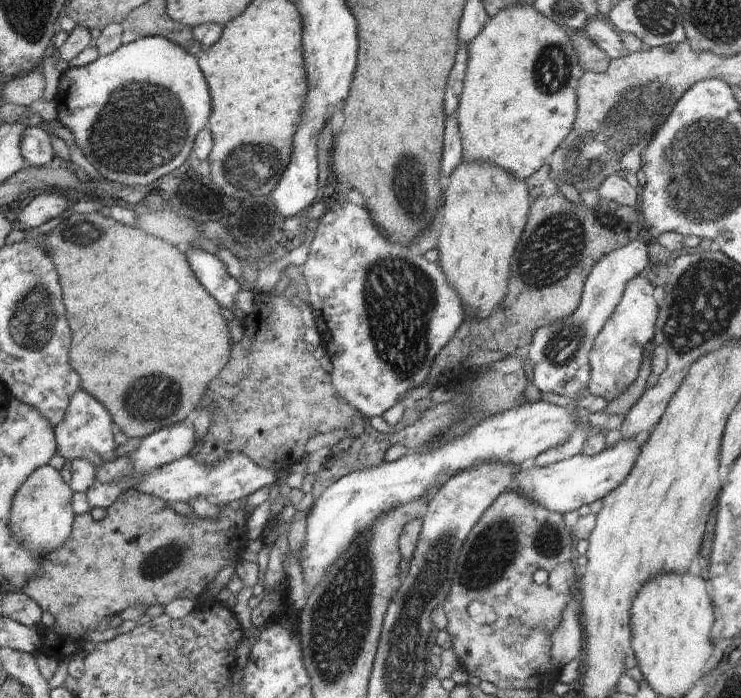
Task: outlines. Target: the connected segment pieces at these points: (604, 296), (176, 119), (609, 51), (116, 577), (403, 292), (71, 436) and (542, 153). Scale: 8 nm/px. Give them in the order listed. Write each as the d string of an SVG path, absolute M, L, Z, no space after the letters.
M641 240L629 241L626 246L603 256L586 277L578 308L566 318L534 331L528 357L532 366L532 380L541 392L554 392L575 400L587 395L590 378L589 352L604 323L612 316L622 298L626 283L638 276L649 260L649 246Z
M147 36L122 44L113 53L83 67L63 67L54 98L57 120L73 132L88 162L108 180L128 186L146 186L174 172L186 162L188 154L192 154L196 135L207 128L212 97L197 58L163 36Z
M607 19L590 20L583 28L586 38L589 38L598 48L601 48L611 59L617 59L628 54L621 43L620 35L614 31Z
M130 488L107 508L108 514L104 519L94 520L90 512L76 515L69 539L46 554L41 570L21 590L55 620L55 625L45 631L46 644L41 648L41 654L52 656L59 663L71 654L80 654L86 642L80 637L84 632L97 630L98 624L106 616L120 614L130 606L142 604L147 609L154 606L164 608L173 600L197 601L220 570L240 560L239 549L234 544L236 530L246 532L246 500L247 498L241 498L218 506L219 511L214 518L202 518L196 514L188 517L174 511L171 504Z
M332 196L328 200L326 214L315 224L312 224L312 228L309 230L309 239L310 252L306 262L300 266L300 271L304 275L307 284L309 305L313 308L315 327L321 338L321 345L324 346L325 353L330 356L330 360L332 361L332 384L340 398L344 399L354 408L357 408L364 417L382 416L386 410L392 408L392 406L401 400L402 395L408 394L408 390L418 388L418 386L427 382L429 374L431 374L435 356L452 340L460 325L466 320L465 307L462 304L461 297L447 283L446 276L444 276L442 269L437 263L430 262L422 255L418 255L409 246L406 247L400 243L390 242L388 237L375 224L365 205L356 205L351 201L348 202L348 200L339 202L338 198Z
M80 388L70 397L67 410L68 416L55 426L55 441L64 458L84 457L96 469L117 458L114 422L103 404Z
M518 4L500 11L496 16L489 18L485 27L478 33L478 36L472 39L472 42L467 46L467 69L463 80L463 91L457 111L455 112L457 127L461 136L461 145L464 154L463 160L468 158L466 163L472 161L488 161L504 169L507 173L514 175L515 179L518 178L524 181L529 176L532 176L534 172L538 172L550 160L553 152L562 144L566 136L568 136L577 113L577 96L575 90L583 70L580 68L576 51L570 38L570 32L549 18L546 18L543 14L540 14L533 6L522 6Z

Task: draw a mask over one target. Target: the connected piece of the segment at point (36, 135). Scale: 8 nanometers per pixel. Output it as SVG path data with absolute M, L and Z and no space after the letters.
M40 126L22 131L20 150L27 165L43 167L54 158L49 134Z

